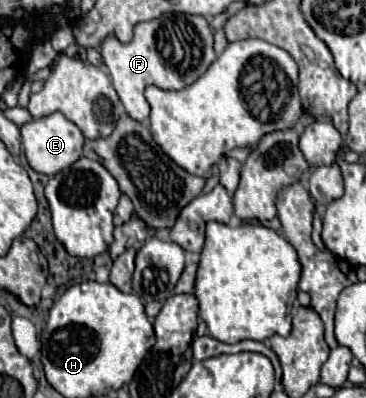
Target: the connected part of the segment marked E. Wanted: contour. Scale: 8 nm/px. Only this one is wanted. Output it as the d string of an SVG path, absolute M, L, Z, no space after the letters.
M53 113L43 119L33 119L31 123L25 123L21 127L21 141L23 141L23 151L25 151L25 157L31 165L31 169L51 177L51 175L57 175L59 171L67 169L69 165L73 165L83 155L85 139L75 123L71 123L61 113Z

